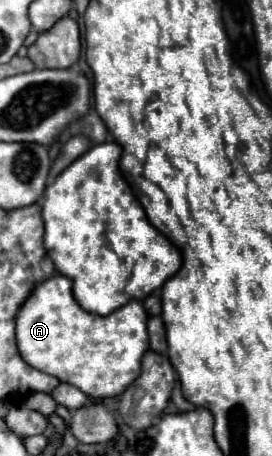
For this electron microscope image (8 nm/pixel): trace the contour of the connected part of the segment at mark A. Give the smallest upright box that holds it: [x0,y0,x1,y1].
[16,275,148,399]

